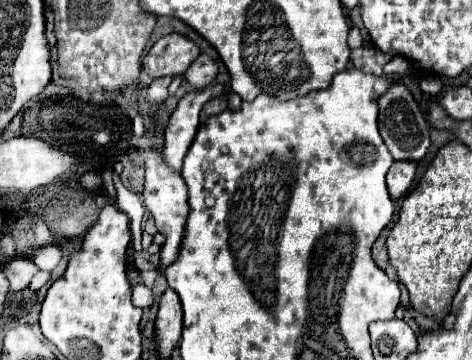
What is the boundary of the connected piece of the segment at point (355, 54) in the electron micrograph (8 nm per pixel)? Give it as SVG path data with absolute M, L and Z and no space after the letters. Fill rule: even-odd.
M366 46L366 48L358 48L352 50L352 64L354 68L374 74L374 76L382 76L382 66L392 58L392 54L380 54L378 48Z

